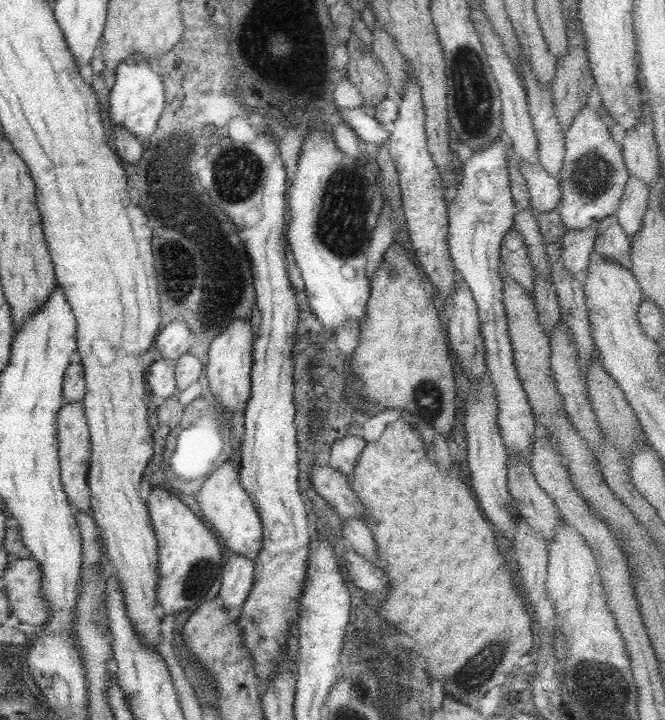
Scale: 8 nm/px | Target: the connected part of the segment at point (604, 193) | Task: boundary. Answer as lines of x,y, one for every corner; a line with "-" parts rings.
591,98
573,117
564,133
564,154
561,164
560,202
557,212
566,230
593,228
599,220
614,215
628,173
622,162
622,150
610,136
610,128
599,116
596,102

